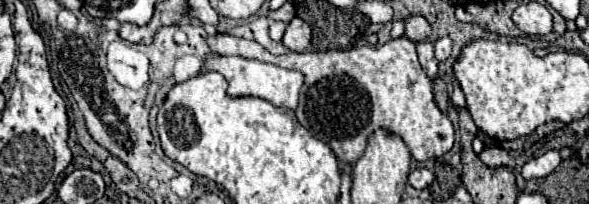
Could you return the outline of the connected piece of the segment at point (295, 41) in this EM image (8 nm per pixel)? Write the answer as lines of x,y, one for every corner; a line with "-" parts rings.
294,17
288,23
286,31
284,31
282,45
290,51
296,51
296,53
306,51
306,47
310,45
310,27
308,27
308,23
304,23
300,17

